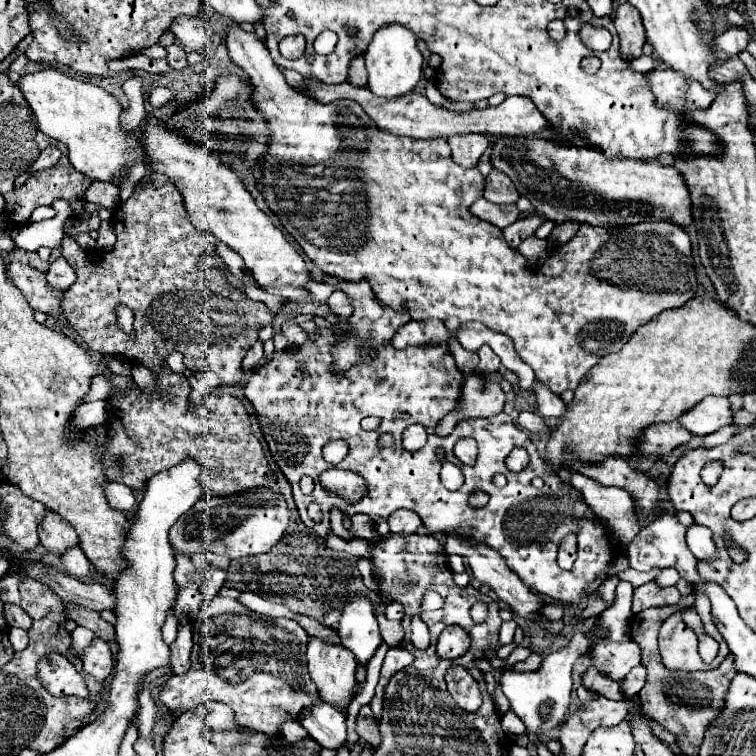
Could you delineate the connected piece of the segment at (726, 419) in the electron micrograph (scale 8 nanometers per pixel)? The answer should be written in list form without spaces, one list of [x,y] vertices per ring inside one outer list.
[[[704,397],[700,405],[694,405],[688,413],[676,419],[692,435],[710,435],[722,425],[732,423],[732,411],[726,397]]]

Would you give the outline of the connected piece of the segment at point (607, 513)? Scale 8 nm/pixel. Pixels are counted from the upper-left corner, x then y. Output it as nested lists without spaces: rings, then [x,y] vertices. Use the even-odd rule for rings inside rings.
[[[572,471],[570,477],[572,485],[584,493],[586,503],[594,509],[594,513],[608,521],[614,541],[628,545],[640,531],[636,515],[632,513],[632,499],[628,497],[628,493],[618,487],[604,487],[578,471]]]

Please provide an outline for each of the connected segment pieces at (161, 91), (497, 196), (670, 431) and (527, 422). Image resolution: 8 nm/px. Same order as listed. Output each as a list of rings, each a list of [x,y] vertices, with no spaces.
[[[156,87],[152,93],[150,93],[150,103],[156,108],[166,106],[166,103],[172,99],[172,91],[170,89],[164,89],[164,87]]]
[[[492,169],[490,175],[486,177],[484,199],[506,205],[506,203],[516,203],[518,197],[520,195],[516,193],[516,187],[512,185],[512,181],[508,177],[504,177],[498,169]]]
[[[676,421],[656,423],[644,429],[640,437],[640,445],[636,445],[636,451],[646,453],[646,455],[666,455],[674,447],[688,441],[690,441],[690,433],[684,427],[680,427]]]
[[[522,413],[520,425],[530,433],[550,433],[550,427],[544,423],[544,419],[534,413]]]

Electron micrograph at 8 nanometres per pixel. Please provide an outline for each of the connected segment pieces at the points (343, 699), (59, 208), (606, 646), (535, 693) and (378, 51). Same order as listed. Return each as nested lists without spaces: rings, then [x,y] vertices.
[[[308,635],[308,671],[320,697],[342,709],[356,695],[356,659],[344,645],[330,645]]]
[[[62,199],[56,200],[53,204],[56,217],[12,229],[11,238],[18,249],[37,251],[38,247],[60,247],[60,241],[66,235],[64,221],[72,215],[72,207],[66,205],[66,201]]]
[[[604,641],[594,651],[594,665],[614,681],[624,679],[632,667],[640,665],[640,661],[642,661],[642,649],[640,645],[636,645],[636,641],[626,643]]]
[[[590,631],[586,633],[574,633],[572,641],[568,647],[550,653],[544,657],[542,665],[538,671],[526,671],[526,673],[514,673],[510,669],[506,669],[506,673],[500,679],[502,691],[510,701],[510,709],[524,721],[526,729],[530,733],[544,733],[548,729],[556,729],[568,713],[570,707],[570,691],[572,691],[572,679],[570,679],[570,671],[574,661],[588,649],[588,641],[594,635]]]
[[[390,23],[376,31],[368,51],[364,53],[366,71],[368,71],[368,89],[374,95],[392,99],[392,97],[410,93],[418,85],[418,81],[422,79],[424,57],[416,43],[418,43],[418,37],[400,23]]]

